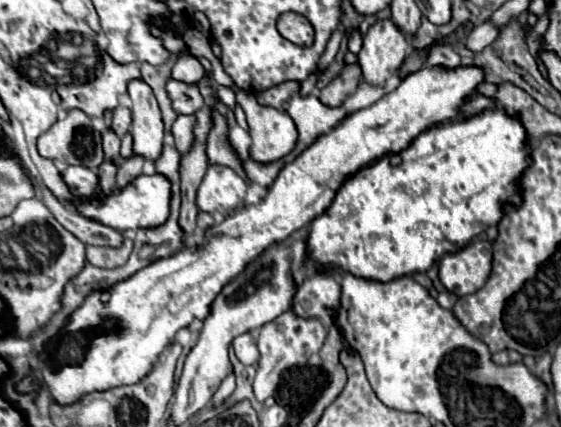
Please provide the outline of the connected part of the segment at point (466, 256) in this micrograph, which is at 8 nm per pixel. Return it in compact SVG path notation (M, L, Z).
M472 241L458 253L444 255L440 261L440 281L458 297L478 291L492 271L490 241Z

